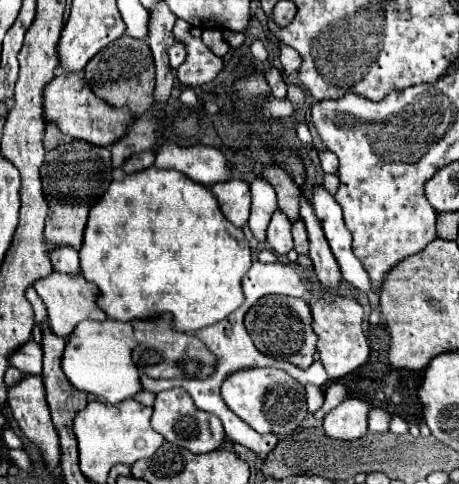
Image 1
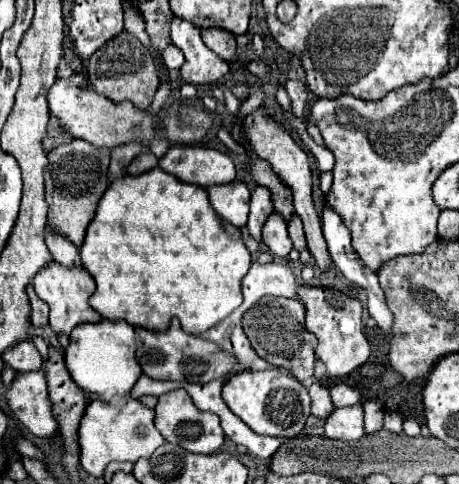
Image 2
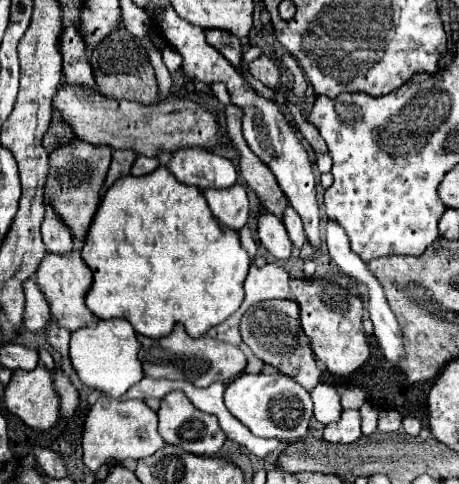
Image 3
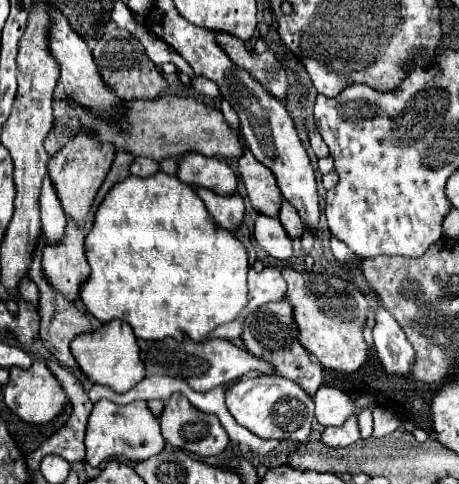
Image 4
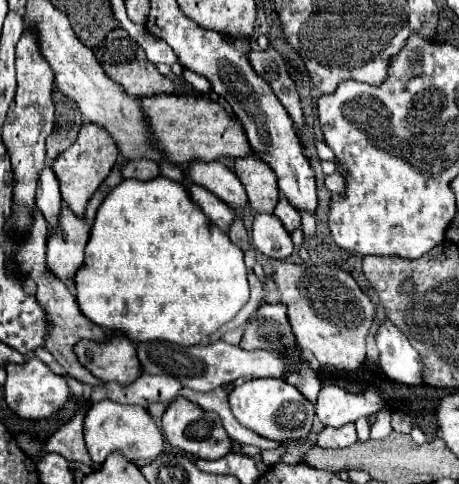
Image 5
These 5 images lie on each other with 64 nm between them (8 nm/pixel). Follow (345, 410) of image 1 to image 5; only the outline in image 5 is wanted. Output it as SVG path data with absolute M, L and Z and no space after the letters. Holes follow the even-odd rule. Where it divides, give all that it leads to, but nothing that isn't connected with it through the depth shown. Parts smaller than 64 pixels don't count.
M346 424L346 426L340 426L340 428L330 428L326 426L320 434L318 434L318 440L316 444L320 448L348 448L356 442L356 428L354 424Z

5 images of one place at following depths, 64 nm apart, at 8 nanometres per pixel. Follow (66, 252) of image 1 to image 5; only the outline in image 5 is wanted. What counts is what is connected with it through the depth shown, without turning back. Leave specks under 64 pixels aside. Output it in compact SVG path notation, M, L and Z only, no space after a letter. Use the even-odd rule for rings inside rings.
M46 166L40 174L38 180L38 190L36 190L36 206L42 212L42 216L48 222L48 230L56 228L58 218L60 218L60 208L62 208L62 196L58 190L58 180L52 172L50 166Z

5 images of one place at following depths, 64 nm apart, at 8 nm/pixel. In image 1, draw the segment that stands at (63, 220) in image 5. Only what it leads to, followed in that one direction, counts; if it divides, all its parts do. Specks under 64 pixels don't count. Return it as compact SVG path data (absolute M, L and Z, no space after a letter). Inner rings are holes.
M52 272L50 276L38 280L34 284L34 290L42 298L42 302L48 308L48 320L52 326L52 332L60 338L68 338L78 322L82 320L106 320L104 310L98 306L98 288L84 280L84 276L68 276Z

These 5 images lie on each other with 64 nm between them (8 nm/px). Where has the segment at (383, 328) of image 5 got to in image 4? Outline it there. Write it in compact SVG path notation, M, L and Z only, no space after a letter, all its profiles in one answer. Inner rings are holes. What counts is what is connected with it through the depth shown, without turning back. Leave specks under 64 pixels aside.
M376 296L378 308L376 308L376 326L374 326L374 346L380 362L384 364L386 372L392 374L410 374L412 362L414 362L414 350L410 342L406 340L404 332L396 324L394 316L388 314L388 310L382 306L382 300Z

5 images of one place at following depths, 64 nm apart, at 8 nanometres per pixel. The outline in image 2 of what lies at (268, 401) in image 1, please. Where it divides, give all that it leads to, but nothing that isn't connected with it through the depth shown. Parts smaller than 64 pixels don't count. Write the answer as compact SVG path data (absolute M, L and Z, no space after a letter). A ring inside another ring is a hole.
M282 368L260 370L260 372L244 370L232 374L222 388L222 398L226 406L244 424L248 424L256 434L264 434L264 436L282 436L282 438L298 436L304 428L306 418L310 416L308 390L290 372L284 372Z

